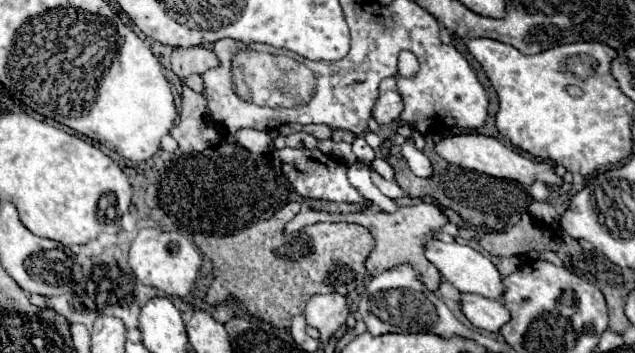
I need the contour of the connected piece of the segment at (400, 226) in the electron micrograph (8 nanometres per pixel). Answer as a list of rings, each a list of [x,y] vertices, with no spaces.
[[[418,203],[418,205],[408,205],[408,207],[398,207],[396,213],[374,213],[374,211],[360,211],[360,213],[328,213],[328,211],[314,211],[314,209],[304,209],[300,211],[288,225],[286,225],[286,233],[294,233],[300,231],[306,225],[318,223],[318,221],[346,221],[346,223],[358,223],[364,225],[376,239],[376,247],[372,251],[372,255],[366,261],[366,269],[370,275],[378,275],[384,269],[392,269],[400,263],[410,263],[412,267],[416,267],[420,271],[422,281],[426,283],[426,287],[430,291],[436,291],[442,283],[442,277],[438,273],[438,269],[426,259],[424,255],[424,247],[430,239],[434,239],[434,235],[440,231],[442,225],[448,223],[448,217],[442,213],[440,207],[432,205],[432,203]]]

